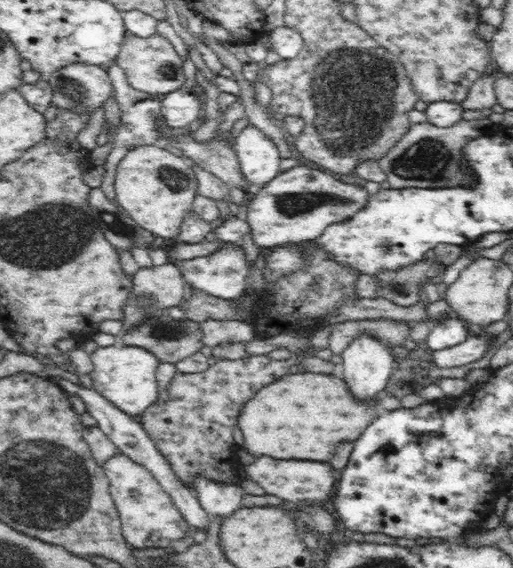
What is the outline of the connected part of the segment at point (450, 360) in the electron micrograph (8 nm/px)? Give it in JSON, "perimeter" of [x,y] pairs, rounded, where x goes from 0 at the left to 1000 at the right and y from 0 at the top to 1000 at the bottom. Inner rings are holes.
{"perimeter":[[[926,590],[906,597],[906,602],[889,606],[887,609],[842,618],[834,621],[838,634],[848,637],[856,648],[891,648],[891,644],[906,644],[940,630],[949,613],[953,613],[953,599],[965,592]]]}

